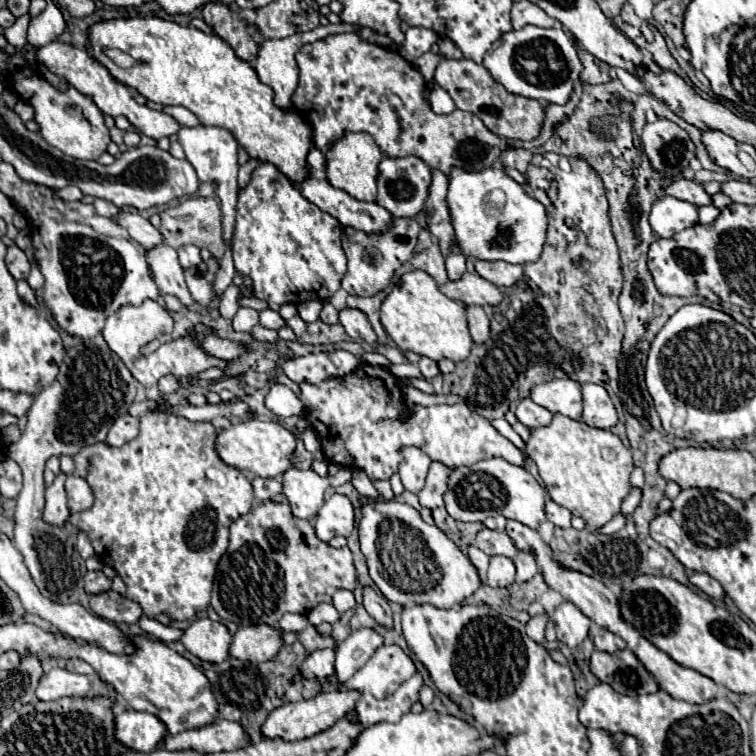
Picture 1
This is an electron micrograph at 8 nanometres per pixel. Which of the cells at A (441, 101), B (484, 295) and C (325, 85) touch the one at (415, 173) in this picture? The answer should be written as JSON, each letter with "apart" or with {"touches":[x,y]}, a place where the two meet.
{"A":"apart","B":"apart","C":{"touches":[410,155]}}

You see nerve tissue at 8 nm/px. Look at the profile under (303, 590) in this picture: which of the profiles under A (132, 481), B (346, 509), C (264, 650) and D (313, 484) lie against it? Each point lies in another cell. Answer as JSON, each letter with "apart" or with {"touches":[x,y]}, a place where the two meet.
{"A":{"touches":[225,552]},"B":{"touches":[317,535]},"C":{"touches":[259,623]},"D":{"touches":[296,515]}}

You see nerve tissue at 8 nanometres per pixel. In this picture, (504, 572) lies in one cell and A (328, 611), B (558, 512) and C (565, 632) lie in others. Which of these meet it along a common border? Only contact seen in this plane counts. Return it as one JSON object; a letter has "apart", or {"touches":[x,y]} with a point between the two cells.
{"A":"apart","B":"apart","C":"apart"}

